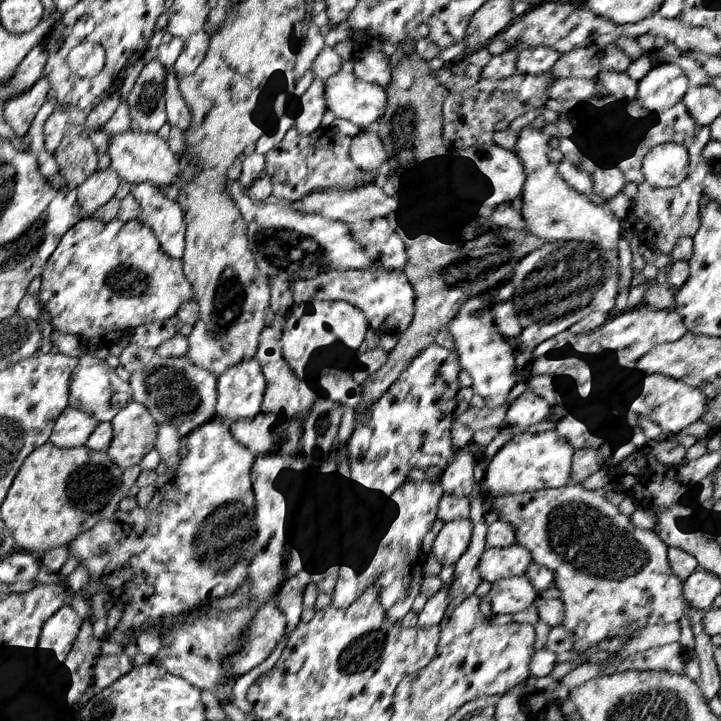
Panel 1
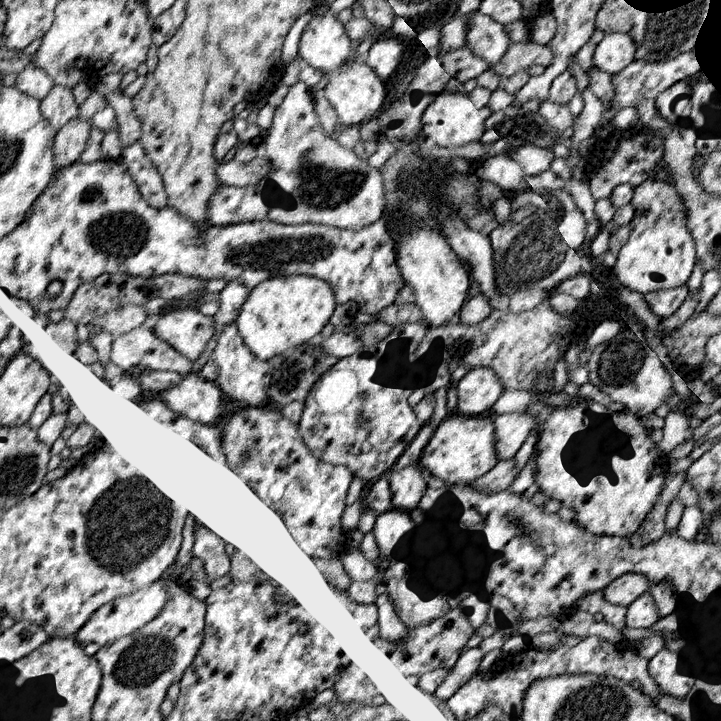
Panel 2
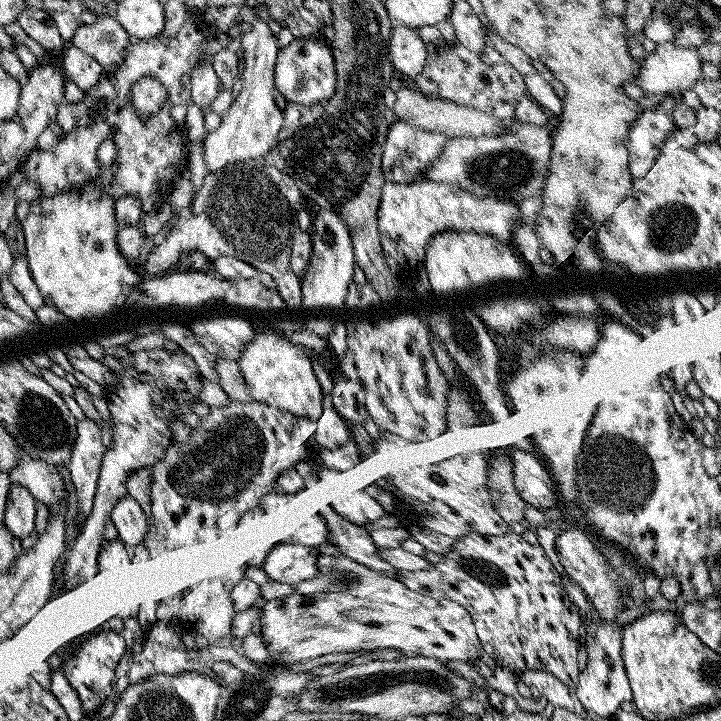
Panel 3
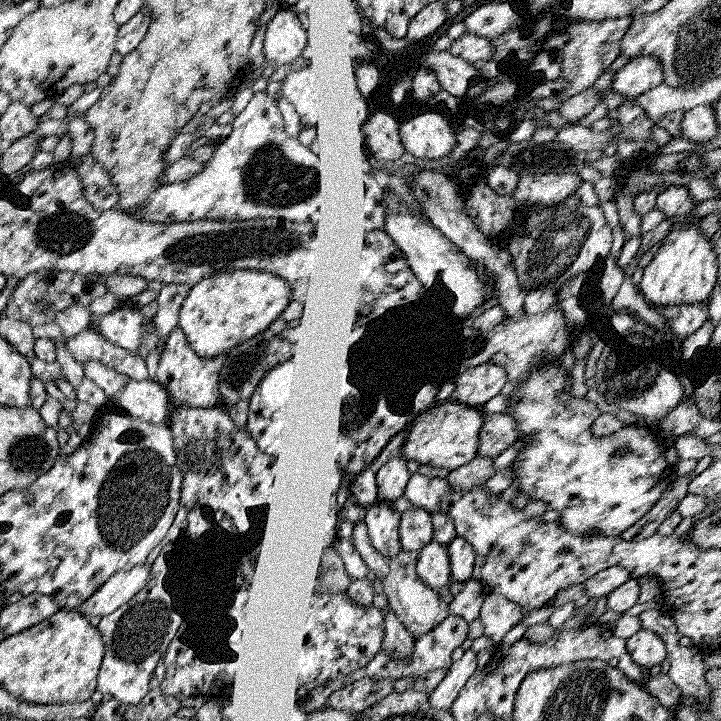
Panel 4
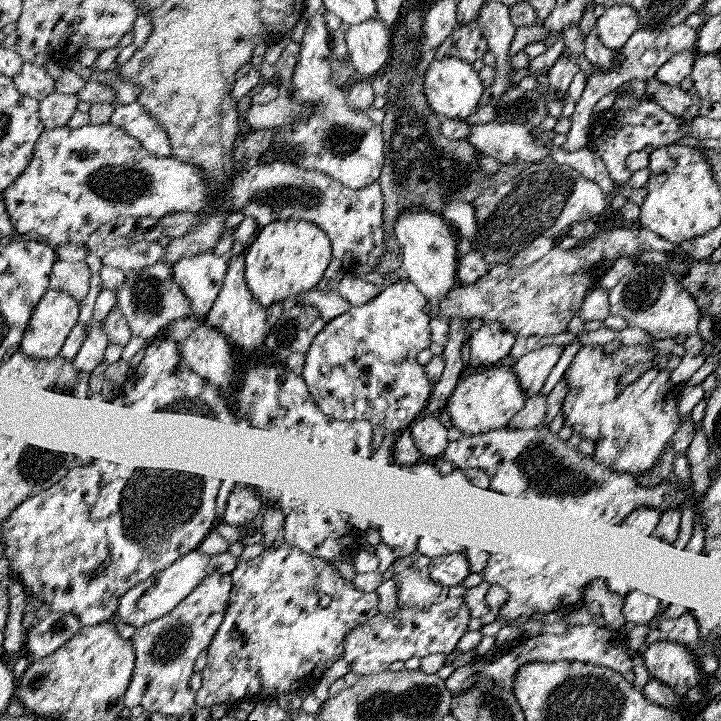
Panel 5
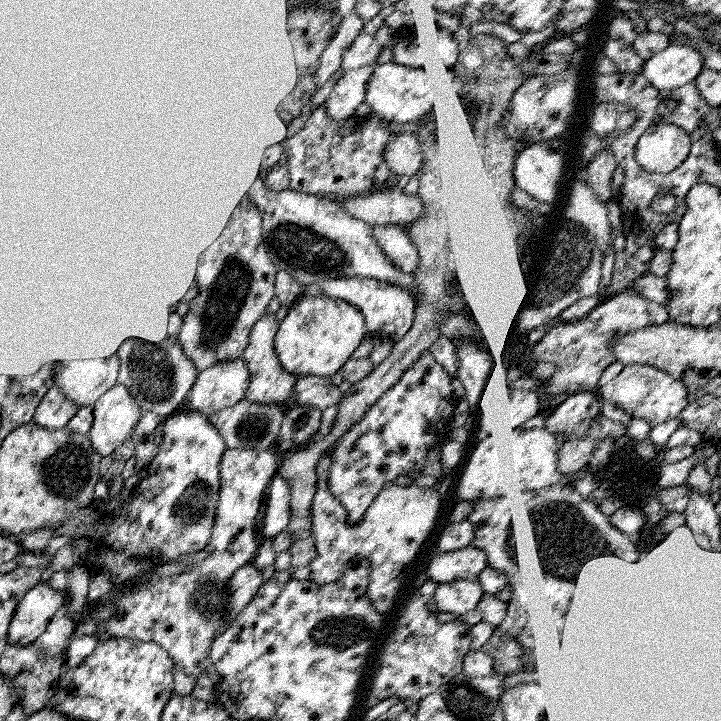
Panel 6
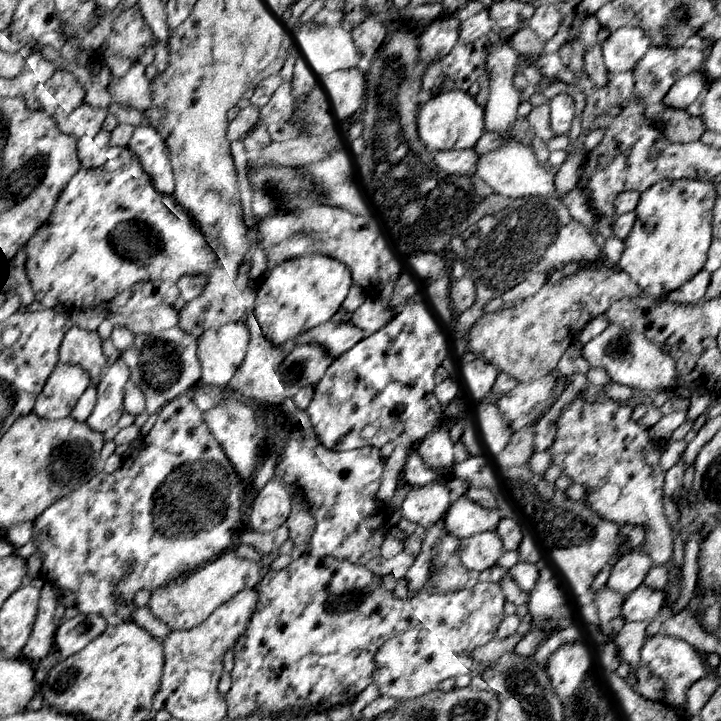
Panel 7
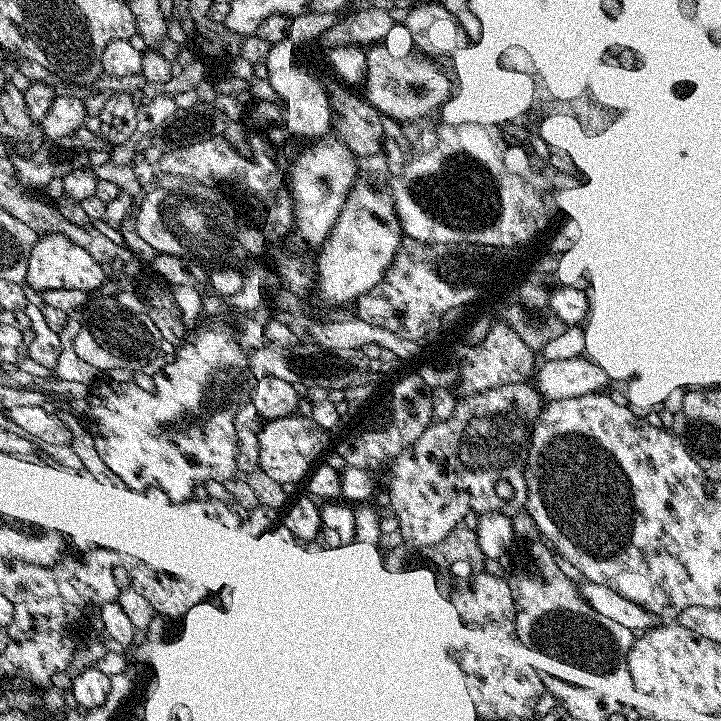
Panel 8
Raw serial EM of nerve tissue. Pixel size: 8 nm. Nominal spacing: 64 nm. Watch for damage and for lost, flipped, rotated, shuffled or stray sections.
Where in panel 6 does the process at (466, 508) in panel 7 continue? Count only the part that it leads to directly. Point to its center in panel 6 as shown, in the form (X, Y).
(466, 564)

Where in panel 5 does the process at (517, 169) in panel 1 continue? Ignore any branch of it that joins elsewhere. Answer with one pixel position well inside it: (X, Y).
(451, 88)

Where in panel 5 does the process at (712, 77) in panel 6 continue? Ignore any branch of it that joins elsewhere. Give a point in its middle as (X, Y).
(646, 51)

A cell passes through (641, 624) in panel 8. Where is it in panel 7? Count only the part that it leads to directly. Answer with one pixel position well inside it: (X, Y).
(185, 604)

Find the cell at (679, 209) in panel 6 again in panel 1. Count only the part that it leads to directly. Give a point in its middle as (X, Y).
(662, 214)

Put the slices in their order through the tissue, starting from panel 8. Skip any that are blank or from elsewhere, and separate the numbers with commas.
8, 4, 2, 5, 7, 3, 1, 6

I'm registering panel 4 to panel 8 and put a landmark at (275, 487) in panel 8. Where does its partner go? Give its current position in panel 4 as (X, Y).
(455, 475)

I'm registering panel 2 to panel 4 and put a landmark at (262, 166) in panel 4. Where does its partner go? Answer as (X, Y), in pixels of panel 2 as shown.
(302, 169)

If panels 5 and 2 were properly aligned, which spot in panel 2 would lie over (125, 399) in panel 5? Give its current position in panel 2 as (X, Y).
(85, 468)

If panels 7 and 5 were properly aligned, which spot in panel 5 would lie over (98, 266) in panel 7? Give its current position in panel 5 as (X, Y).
(79, 204)

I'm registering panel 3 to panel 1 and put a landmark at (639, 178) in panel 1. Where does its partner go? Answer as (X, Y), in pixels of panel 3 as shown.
(174, 104)

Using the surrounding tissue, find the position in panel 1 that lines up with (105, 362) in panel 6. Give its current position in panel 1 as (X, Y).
(118, 383)

